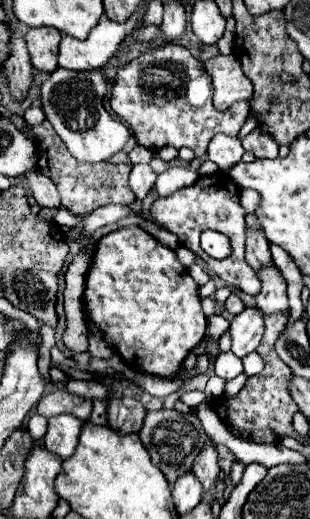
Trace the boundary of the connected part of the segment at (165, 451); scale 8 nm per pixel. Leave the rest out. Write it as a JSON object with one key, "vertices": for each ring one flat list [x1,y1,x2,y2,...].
{"vertices":[[157,410,157,412,147,412,143,428,139,430,139,438,143,442,143,446,147,448,151,462,165,474,165,478,169,480,169,484,173,484,181,474,191,472,193,470,193,460,201,454,201,448,205,448,207,444,213,444,217,448,219,454,219,466,223,470,223,474,227,476,231,472,233,462,237,462,235,454,221,444,215,444,203,430,201,420,197,414,189,412,183,414,179,410]]}

